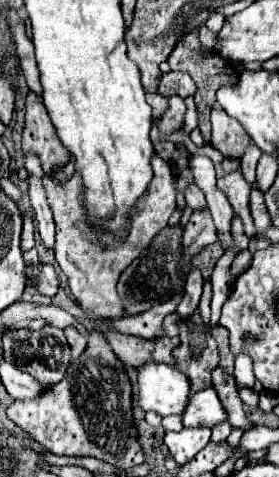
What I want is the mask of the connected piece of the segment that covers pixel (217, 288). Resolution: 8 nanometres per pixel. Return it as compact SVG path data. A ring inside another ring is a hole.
M235 248L227 249L223 256L219 258L213 274L211 274L211 284L213 284L213 300L211 300L211 326L219 324L219 312L221 312L221 306L223 302L227 300L229 296L229 290L231 290L231 284L233 284L233 276L229 274L229 266L235 258L237 250Z

